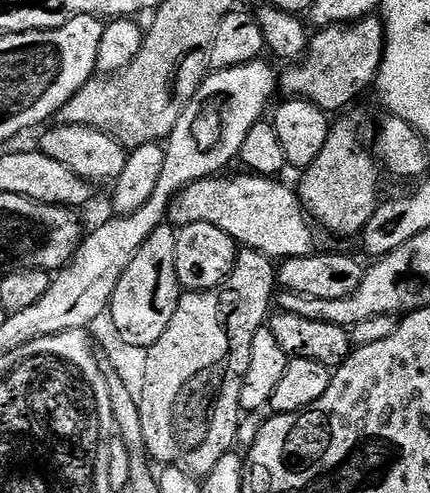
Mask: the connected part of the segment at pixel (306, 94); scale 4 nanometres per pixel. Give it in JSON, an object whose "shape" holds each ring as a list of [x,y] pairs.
{"shape":[[[370,16],[360,18],[357,22],[342,24],[339,26],[326,26],[318,29],[312,35],[308,51],[304,58],[296,64],[284,67],[285,71],[279,74],[279,90],[285,93],[289,100],[304,100],[312,102],[320,110],[334,112],[349,106],[356,100],[357,94],[372,87],[377,81],[377,74],[381,70],[381,61],[385,59],[385,23],[380,17]]]}

